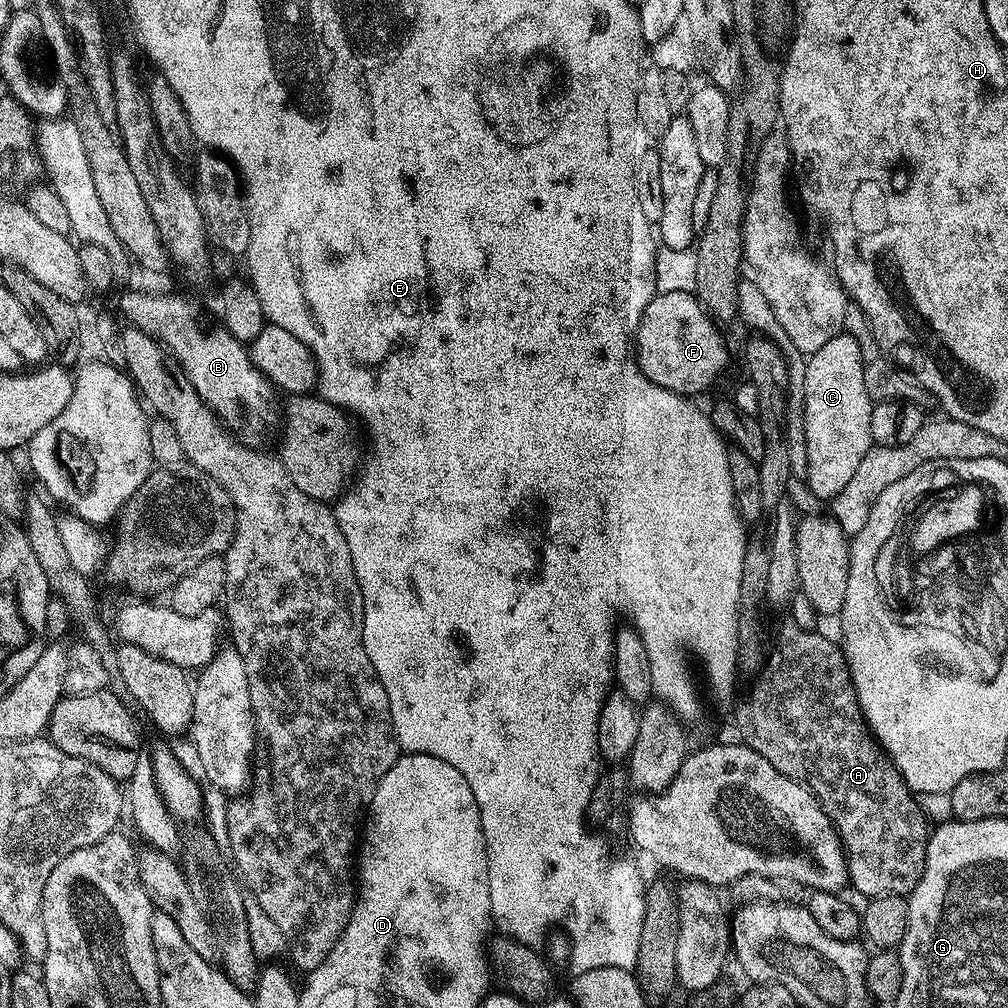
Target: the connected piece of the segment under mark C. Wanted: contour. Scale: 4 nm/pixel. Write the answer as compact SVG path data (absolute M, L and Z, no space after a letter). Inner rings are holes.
M847 334L830 338L822 350L811 353L807 357L805 376L805 434L806 434L806 462L808 473L806 482L808 488L824 502L831 501L850 482L850 477L857 472L862 458L874 446L870 438L870 414L874 401L866 390L864 381L864 359L862 350L858 350L858 342Z

